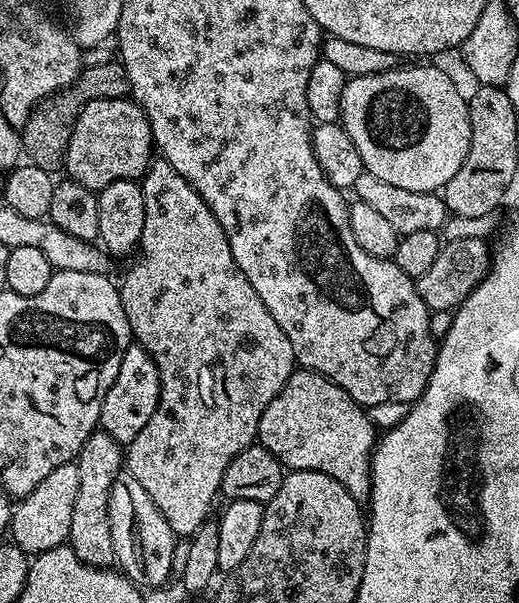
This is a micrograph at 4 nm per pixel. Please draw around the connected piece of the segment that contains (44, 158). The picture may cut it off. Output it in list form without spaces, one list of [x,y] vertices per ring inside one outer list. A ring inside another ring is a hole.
[[[122,62],[95,63],[84,66],[71,86],[60,91],[58,95],[43,100],[35,111],[25,121],[21,129],[21,151],[34,167],[55,173],[65,163],[69,137],[73,133],[73,125],[81,113],[81,109],[89,101],[98,99],[125,99],[128,98],[131,86],[129,77],[125,73]]]

